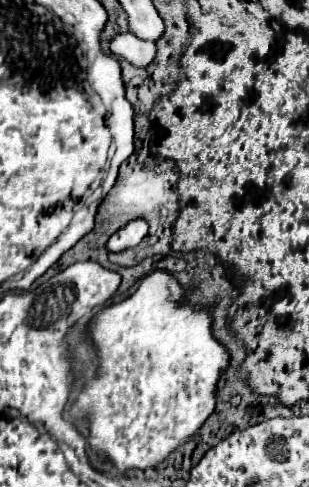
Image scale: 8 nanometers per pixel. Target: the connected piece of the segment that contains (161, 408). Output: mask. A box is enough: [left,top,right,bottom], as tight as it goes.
[72,270,228,470]

